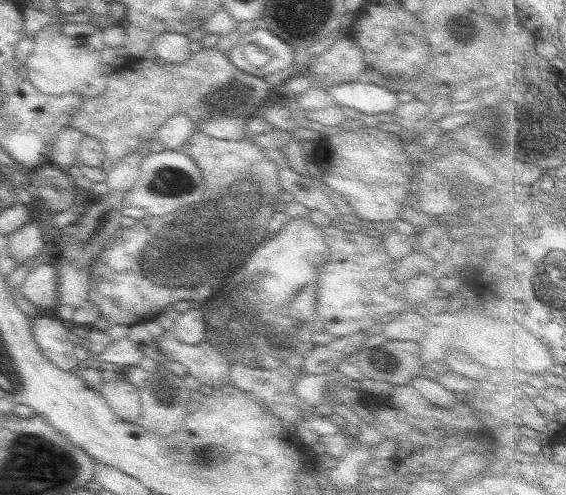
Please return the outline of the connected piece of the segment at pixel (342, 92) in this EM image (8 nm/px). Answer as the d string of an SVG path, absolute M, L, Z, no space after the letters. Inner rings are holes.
M345 83L327 89L339 105L353 107L367 115L381 115L399 107L397 93L375 83Z

